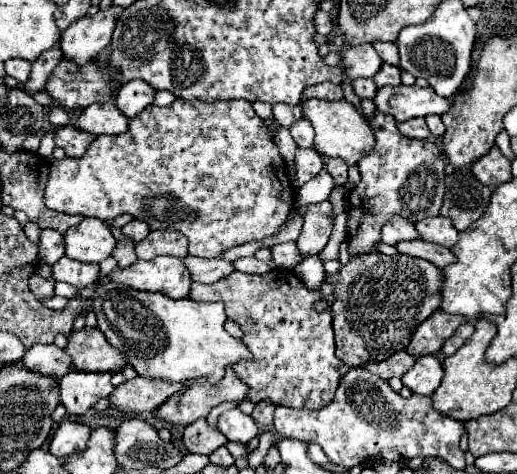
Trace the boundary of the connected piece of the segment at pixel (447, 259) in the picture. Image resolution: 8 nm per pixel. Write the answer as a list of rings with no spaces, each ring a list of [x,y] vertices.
[[[415,239],[415,241],[403,241],[399,245],[395,245],[399,253],[405,253],[405,255],[411,255],[411,257],[421,257],[421,259],[427,259],[431,261],[433,265],[437,265],[439,269],[451,265],[457,261],[457,257],[451,253],[451,249],[447,247],[441,247],[441,245],[435,245],[435,243],[427,243],[427,241],[421,241],[421,239]]]

